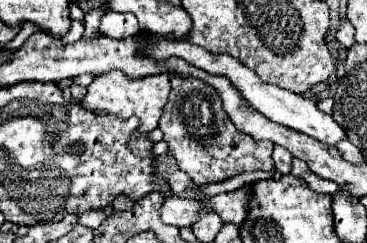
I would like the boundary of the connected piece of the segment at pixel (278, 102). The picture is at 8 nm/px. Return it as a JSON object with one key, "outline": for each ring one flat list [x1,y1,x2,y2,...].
{"outline":[[152,37,144,45,144,49,138,49,138,55,150,57,154,61,168,61,170,57,178,57,178,59,184,59,188,65,206,71,208,75,226,77,238,89,238,93,254,109,258,109,264,117,268,117,270,121,280,123,284,127,290,127,294,131,306,133,306,135,310,135,310,137,314,137,314,139,318,139,318,141,322,141,326,145,338,145,338,141,342,141,342,137,346,137,344,129,332,119,332,115,322,113,316,107,316,101,314,99,304,99,304,97,300,97,296,93,290,93,286,89,280,89,276,85,270,85,270,83,260,81,252,69,248,69,246,65,242,65,238,59,234,59,230,55,214,55,214,53,208,53,206,49,202,49,198,45,192,45,188,41,168,41,168,39,152,39]]}

